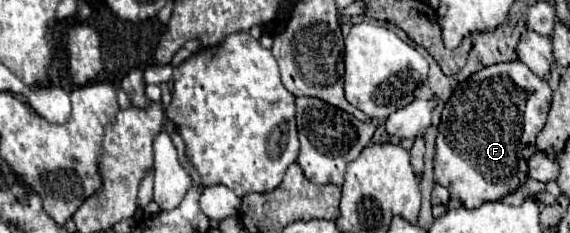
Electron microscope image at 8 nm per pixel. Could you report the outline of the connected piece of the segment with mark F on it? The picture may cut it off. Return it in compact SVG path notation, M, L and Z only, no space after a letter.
M519 59L517 61L509 61L509 63L497 63L497 65L491 65L491 67L485 67L477 73L473 73L469 79L465 79L463 83L459 83L451 95L451 99L447 101L445 109L443 109L443 117L441 117L441 123L439 123L439 135L437 135L437 151L435 151L435 179L439 185L447 187L451 197L453 199L461 199L465 207L477 207L477 205L483 205L487 201L497 201L499 197L503 197L505 193L521 187L525 181L527 181L527 159L535 153L535 137L539 135L539 131L545 127L545 121L547 121L547 113L549 113L549 105L551 105L551 95L553 91L549 89L549 85L545 83L545 79L539 79L535 77L529 67L525 63L521 63Z

